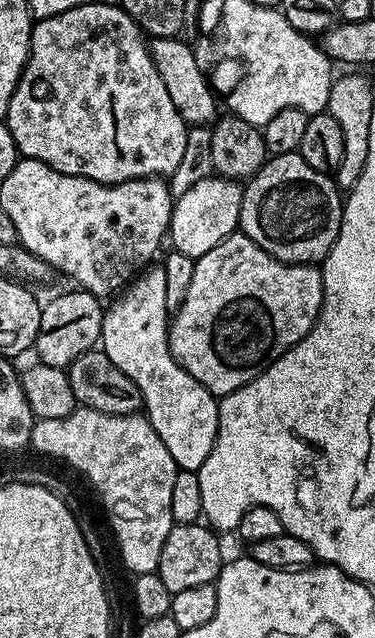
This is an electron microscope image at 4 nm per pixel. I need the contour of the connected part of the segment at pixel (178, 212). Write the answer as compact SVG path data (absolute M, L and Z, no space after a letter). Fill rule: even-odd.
M211 175L200 179L189 187L184 195L176 198L174 209L170 213L168 241L173 252L183 253L195 259L203 257L212 247L216 247L225 238L239 228L238 220L242 210L243 186L228 177Z

